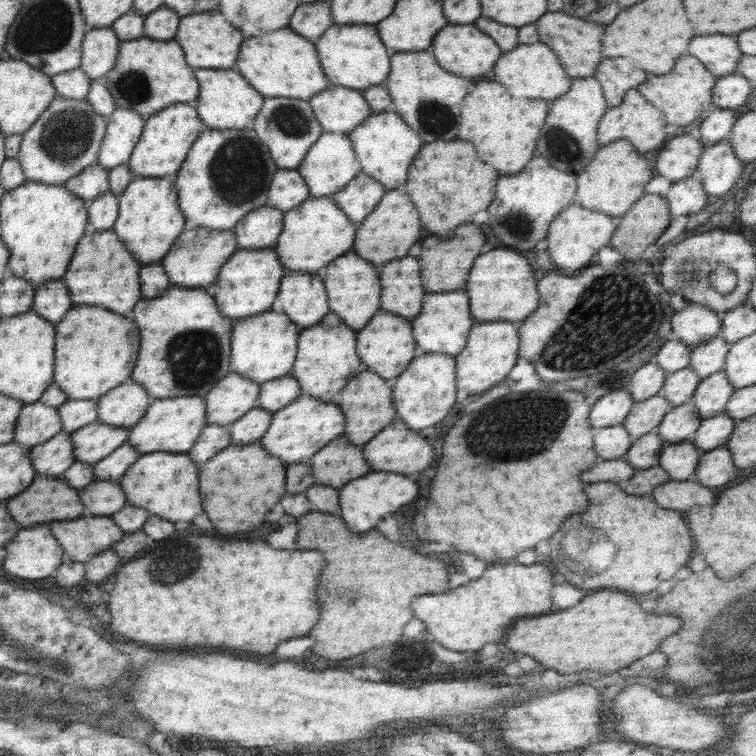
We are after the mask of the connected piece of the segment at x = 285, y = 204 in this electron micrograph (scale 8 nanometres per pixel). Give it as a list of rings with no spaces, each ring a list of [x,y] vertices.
[[[280,169],[269,186],[265,206],[286,213],[297,208],[310,196],[306,181],[296,170]]]

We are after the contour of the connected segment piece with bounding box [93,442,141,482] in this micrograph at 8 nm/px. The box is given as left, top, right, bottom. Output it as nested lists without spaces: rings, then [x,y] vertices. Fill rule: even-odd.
[[[128,442],[124,443],[112,454],[93,465],[96,480],[118,482],[140,455]]]

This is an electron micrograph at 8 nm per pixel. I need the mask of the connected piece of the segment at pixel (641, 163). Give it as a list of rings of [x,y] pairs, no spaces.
[[[614,141],[598,150],[594,159],[576,178],[574,202],[610,217],[622,217],[644,193],[644,188],[653,179],[654,172],[648,160],[638,153],[628,141]]]

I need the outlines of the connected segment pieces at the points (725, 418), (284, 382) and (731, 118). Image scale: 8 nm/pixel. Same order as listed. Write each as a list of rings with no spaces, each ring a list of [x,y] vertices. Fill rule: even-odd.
[[[723,413],[703,419],[691,438],[692,444],[702,452],[725,446],[734,430],[735,423],[736,420]]]
[[[286,375],[273,381],[263,382],[260,385],[257,406],[262,410],[275,413],[282,407],[288,406],[300,395],[298,381],[290,375]]]
[[[715,109],[696,128],[695,134],[705,148],[712,147],[717,142],[726,140],[737,119],[738,114],[732,114],[728,109]]]

